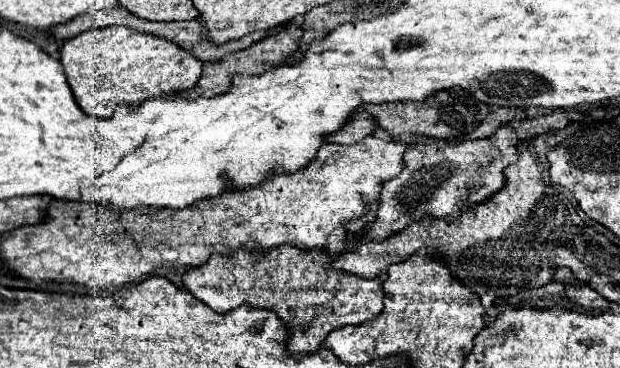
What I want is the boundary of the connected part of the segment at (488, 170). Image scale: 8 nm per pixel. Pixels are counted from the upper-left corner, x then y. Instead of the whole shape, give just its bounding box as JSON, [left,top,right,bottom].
[364,111,578,241]

